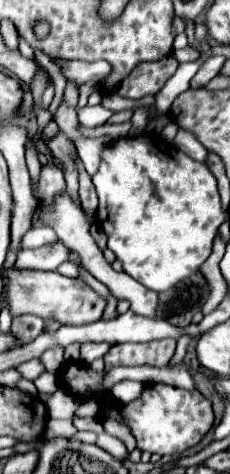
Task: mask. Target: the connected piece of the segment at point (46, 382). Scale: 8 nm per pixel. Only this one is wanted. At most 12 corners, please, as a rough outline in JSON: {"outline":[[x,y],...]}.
{"outline":[[43,372],[35,380],[39,394],[53,394],[59,388],[55,374]]}

